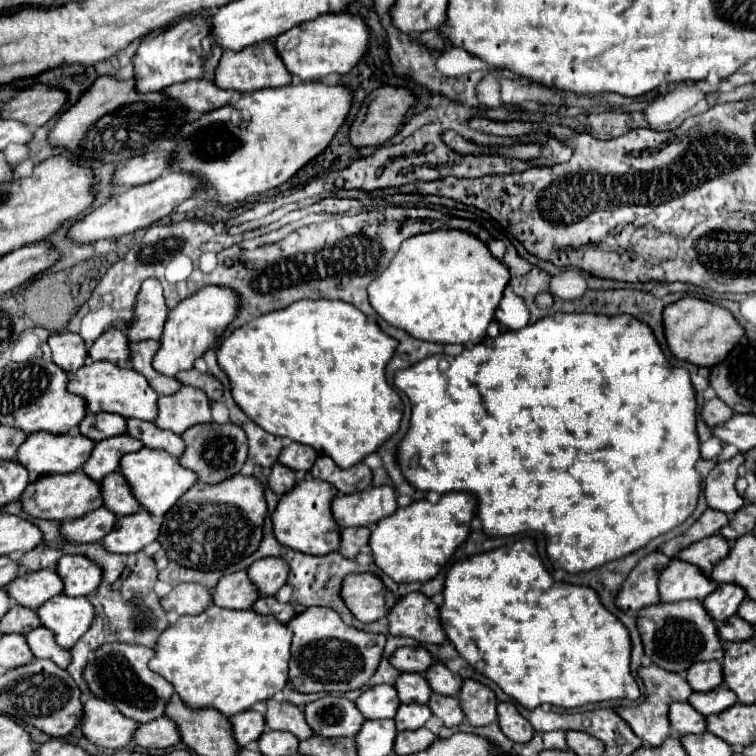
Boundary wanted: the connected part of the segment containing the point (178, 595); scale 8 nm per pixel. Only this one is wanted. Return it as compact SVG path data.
M179 583L161 599L161 607L165 611L175 611L177 615L197 615L211 603L211 591L199 583Z

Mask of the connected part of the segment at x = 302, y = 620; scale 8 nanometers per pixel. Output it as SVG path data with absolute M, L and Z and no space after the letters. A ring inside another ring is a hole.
M309 607L295 615L287 627L293 631L287 685L299 693L345 693L361 689L375 673L377 661L381 661L385 637L349 629L333 609Z

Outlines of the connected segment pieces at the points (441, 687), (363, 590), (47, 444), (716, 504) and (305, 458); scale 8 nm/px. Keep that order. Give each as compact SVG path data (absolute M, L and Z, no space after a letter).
M433 663L427 671L425 671L425 679L429 683L429 687L435 691L435 693L441 693L441 695L457 695L459 689L461 689L461 675L459 673L453 673L449 671L443 663Z
M351 573L343 579L339 591L347 609L361 621L373 623L387 615L385 607L385 585L373 573Z
M31 433L17 449L15 461L31 475L73 473L87 461L93 441L81 435Z
M735 455L729 461L717 463L703 481L703 493L707 505L733 515L745 503L743 497L735 491L735 479L739 477L739 467L743 465L743 455Z
M291 443L279 455L279 463L293 471L309 471L313 467L315 459L317 459L317 451L309 449L307 445L301 445L301 443Z

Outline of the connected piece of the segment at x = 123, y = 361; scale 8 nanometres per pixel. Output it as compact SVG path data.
M111 327L107 329L89 349L91 361L111 361L117 367L129 367L129 341L127 337Z

